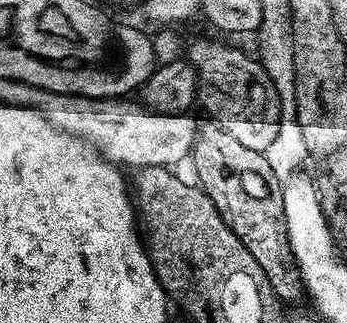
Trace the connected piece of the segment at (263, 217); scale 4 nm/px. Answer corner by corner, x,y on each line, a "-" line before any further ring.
215,120
201,121
196,128
196,139
192,145
190,163
196,169
195,181
210,200
214,200
214,208
218,208
218,216
246,244
246,249
250,251
250,256
258,260
258,265
262,267
262,272
266,272
266,280
270,288
276,293
276,297
281,303
296,302
301,297
305,297
306,291
304,281
300,275
298,264
294,260
294,252
290,248
290,236
286,232
286,208
284,207
284,187
282,180
274,176
274,168
270,168
267,153
245,148
230,132
226,132

